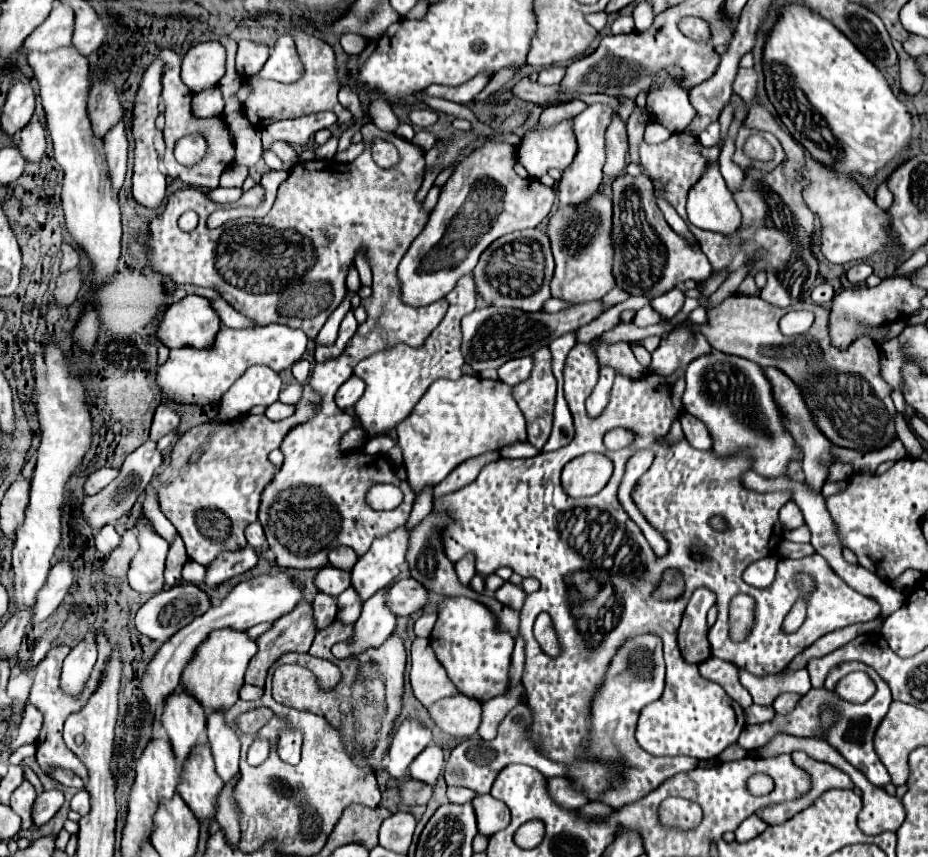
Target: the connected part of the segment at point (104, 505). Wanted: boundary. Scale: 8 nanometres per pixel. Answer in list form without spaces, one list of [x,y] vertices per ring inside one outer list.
[[[147,440],[143,446],[139,446],[135,452],[131,452],[121,466],[119,478],[115,482],[111,482],[111,486],[107,486],[105,490],[101,490],[95,496],[85,498],[81,510],[83,510],[83,516],[87,518],[87,522],[93,528],[101,528],[107,522],[113,522],[113,520],[121,518],[123,514],[127,514],[133,508],[133,504],[137,502],[137,498],[145,492],[147,484],[155,476],[155,470],[161,466],[161,462],[163,462],[163,452],[157,448],[157,442],[153,442],[153,440]]]

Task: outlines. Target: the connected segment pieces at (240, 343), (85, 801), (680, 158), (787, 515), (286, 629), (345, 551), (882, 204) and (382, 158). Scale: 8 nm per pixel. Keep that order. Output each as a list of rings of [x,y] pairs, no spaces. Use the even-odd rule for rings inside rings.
[[[267,324],[255,330],[221,328],[215,346],[211,350],[195,350],[195,348],[171,350],[169,360],[163,366],[159,366],[159,386],[175,402],[209,404],[219,400],[249,366],[265,364],[271,366],[275,372],[281,372],[303,356],[305,346],[307,346],[305,332],[301,328],[289,328],[285,324]]]
[[[81,790],[81,792],[77,792],[77,794],[73,796],[73,800],[71,800],[71,810],[79,812],[81,816],[85,816],[85,814],[89,812],[89,794],[87,794],[85,790]]]
[[[677,132],[671,134],[669,140],[661,142],[661,144],[647,144],[641,142],[639,144],[639,156],[641,156],[641,164],[649,170],[651,176],[659,178],[659,182],[663,182],[665,186],[665,198],[673,204],[673,208],[677,210],[677,214],[681,218],[685,218],[685,200],[687,200],[687,190],[707,172],[707,168],[711,164],[717,162],[721,148],[719,146],[711,146],[705,148],[699,144],[699,140],[691,134],[685,132]]]
[[[787,502],[779,511],[779,521],[785,531],[796,529],[803,525],[801,510],[795,506],[795,502]]]
[[[301,598],[299,604],[289,614],[279,618],[265,634],[261,634],[257,638],[257,648],[259,650],[249,662],[249,668],[247,668],[247,674],[245,674],[245,686],[241,688],[241,698],[243,700],[259,700],[263,696],[263,684],[265,684],[265,676],[267,676],[267,670],[271,668],[271,664],[277,662],[281,654],[287,654],[287,652],[309,652],[313,638],[315,638],[313,606],[305,598]],[[295,620],[299,620],[299,626],[287,626],[289,622],[295,622]],[[249,684],[253,684],[253,686],[249,686]]]
[[[339,546],[329,552],[329,564],[335,568],[351,570],[355,566],[355,562],[357,562],[357,554],[347,546]]]
[[[885,184],[879,186],[879,188],[877,188],[877,194],[875,194],[875,204],[877,204],[879,208],[887,210],[887,208],[891,206],[891,202],[893,202],[893,194],[887,190]]]
[[[375,138],[371,142],[371,154],[373,154],[373,160],[377,162],[377,166],[381,166],[381,168],[393,168],[399,164],[397,148],[383,138]]]

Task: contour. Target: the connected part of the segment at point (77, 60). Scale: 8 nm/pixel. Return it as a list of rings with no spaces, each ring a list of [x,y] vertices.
[[[73,44],[45,54],[29,52],[27,60],[39,80],[39,96],[45,108],[47,130],[55,146],[55,160],[65,174],[61,192],[65,226],[73,240],[89,254],[95,270],[93,286],[99,288],[113,276],[121,254],[121,210],[119,196],[111,186],[103,138],[93,132],[87,116],[91,88],[89,60]]]

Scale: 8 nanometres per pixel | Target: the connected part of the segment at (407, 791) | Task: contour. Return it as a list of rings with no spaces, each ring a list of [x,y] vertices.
[[[407,780],[399,788],[405,804],[427,804],[433,794],[433,788],[421,780]]]

